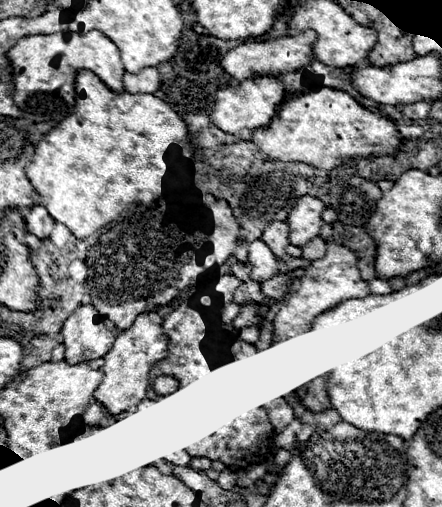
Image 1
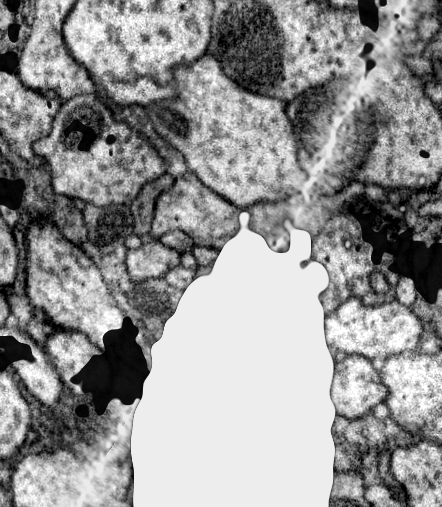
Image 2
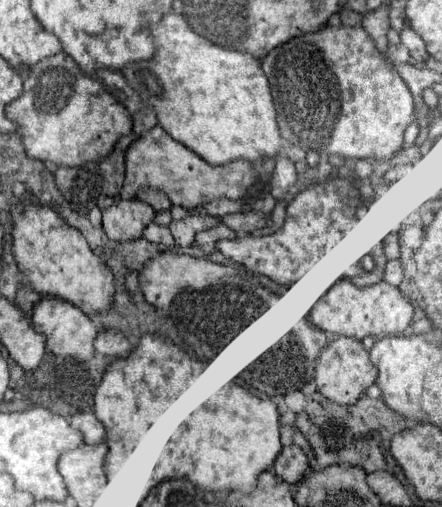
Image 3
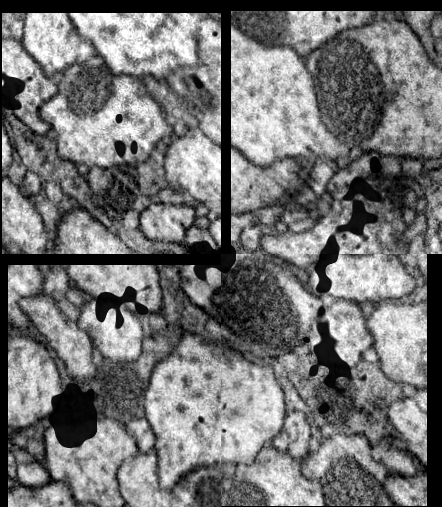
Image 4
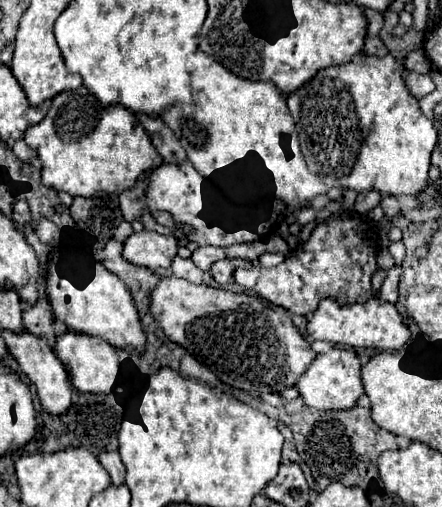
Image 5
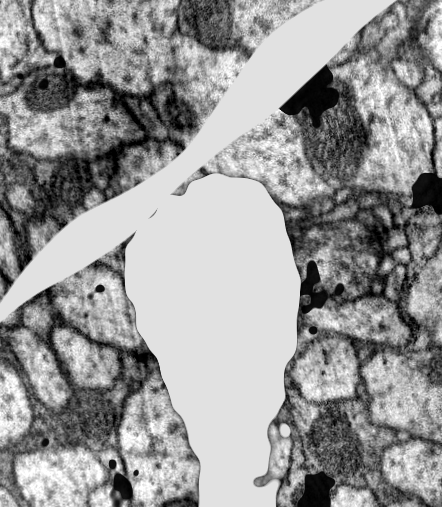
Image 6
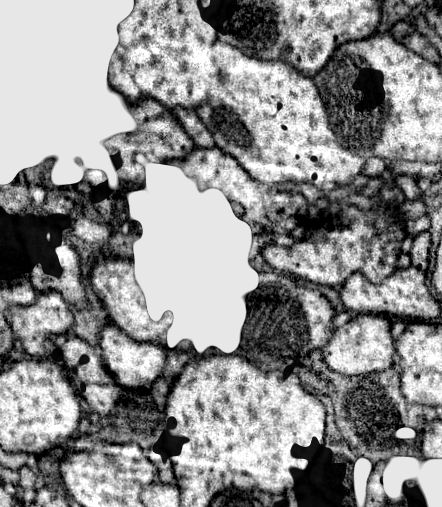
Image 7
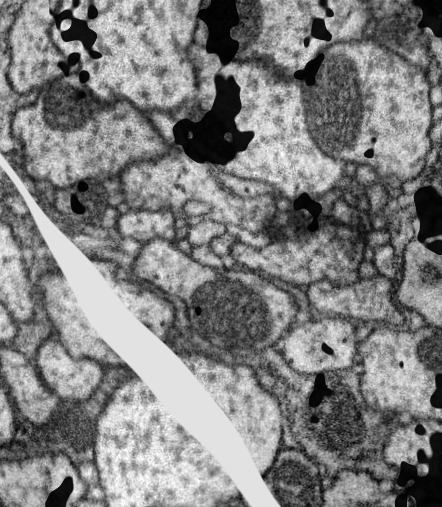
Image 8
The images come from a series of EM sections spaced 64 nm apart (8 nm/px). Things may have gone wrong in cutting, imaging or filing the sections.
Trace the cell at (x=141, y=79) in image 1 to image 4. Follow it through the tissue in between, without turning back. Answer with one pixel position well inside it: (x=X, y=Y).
(x=140, y=429)

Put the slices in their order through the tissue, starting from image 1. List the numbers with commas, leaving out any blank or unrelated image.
1, 2, 3, 4, 5, 6, 7, 8

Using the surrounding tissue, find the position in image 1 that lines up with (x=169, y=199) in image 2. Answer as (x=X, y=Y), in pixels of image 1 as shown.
(x=349, y=261)

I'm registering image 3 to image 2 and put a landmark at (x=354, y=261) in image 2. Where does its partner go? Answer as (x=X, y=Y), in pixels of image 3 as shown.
(x=326, y=229)

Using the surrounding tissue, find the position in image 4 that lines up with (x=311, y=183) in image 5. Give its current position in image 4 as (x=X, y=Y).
(x=333, y=149)

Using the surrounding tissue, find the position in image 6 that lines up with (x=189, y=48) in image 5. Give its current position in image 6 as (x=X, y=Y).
(x=168, y=24)

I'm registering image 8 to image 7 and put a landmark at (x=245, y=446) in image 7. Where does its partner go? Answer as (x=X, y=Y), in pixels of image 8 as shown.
(x=172, y=464)

